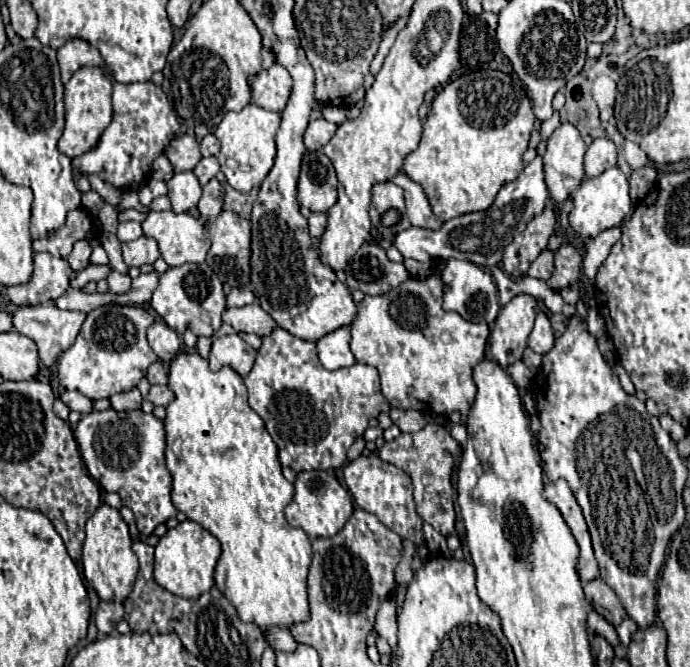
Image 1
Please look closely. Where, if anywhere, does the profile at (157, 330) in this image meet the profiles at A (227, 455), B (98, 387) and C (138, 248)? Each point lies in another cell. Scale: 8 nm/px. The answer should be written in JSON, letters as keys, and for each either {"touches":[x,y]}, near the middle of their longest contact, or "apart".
{"A":{"touches":[175,356]},"B":{"touches":[148,341]},"C":"apart"}

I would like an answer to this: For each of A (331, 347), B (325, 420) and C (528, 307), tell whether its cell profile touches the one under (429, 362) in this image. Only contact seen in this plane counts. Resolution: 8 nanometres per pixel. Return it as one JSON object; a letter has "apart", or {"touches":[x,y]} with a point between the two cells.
{"A":{"touches":[349,345]},"B":{"touches":[378,378]},"C":{"touches":[487,340]}}

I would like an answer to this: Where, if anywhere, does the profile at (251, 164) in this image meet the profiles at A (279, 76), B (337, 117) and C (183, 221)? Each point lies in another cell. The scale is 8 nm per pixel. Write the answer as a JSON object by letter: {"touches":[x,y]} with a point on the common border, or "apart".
{"A":{"touches":[265,108]},"B":"apart","C":"apart"}

